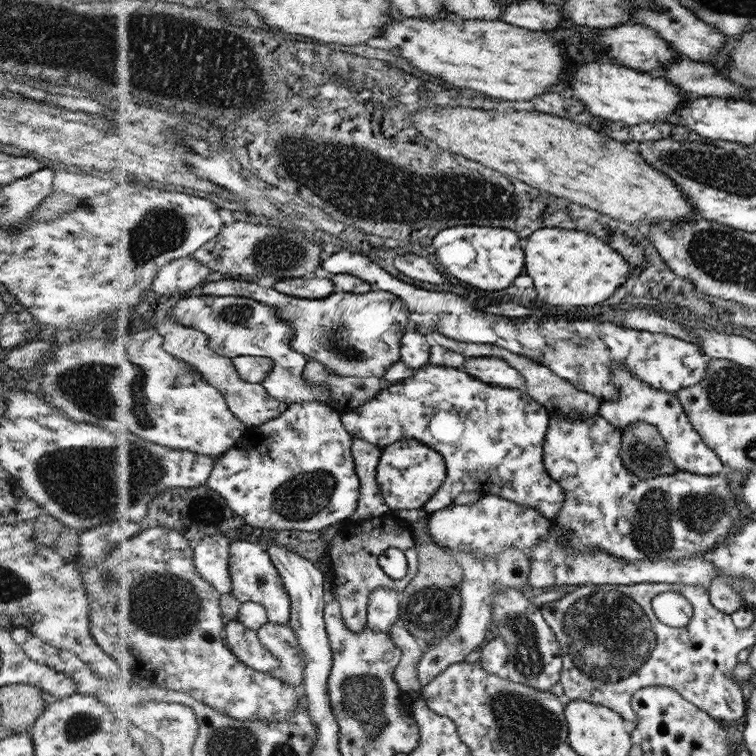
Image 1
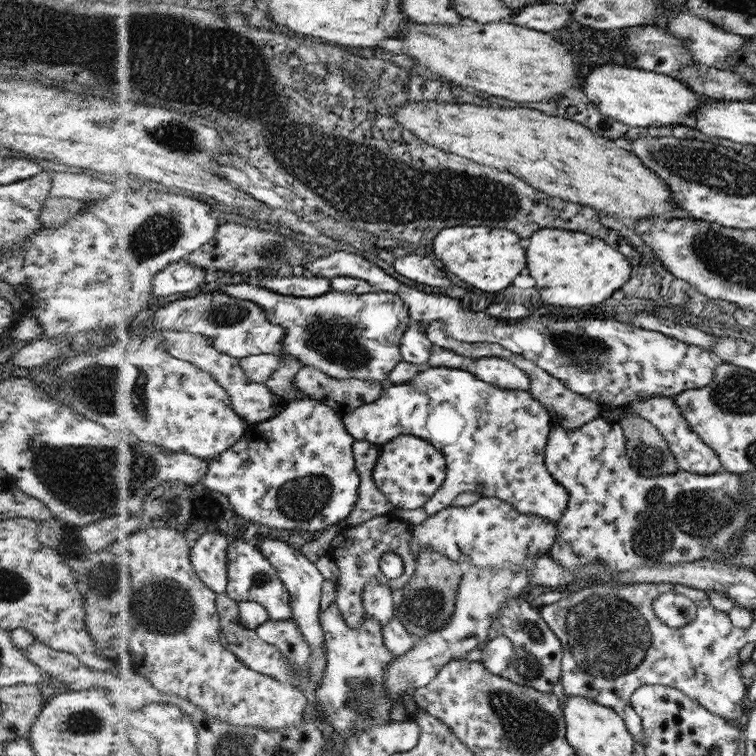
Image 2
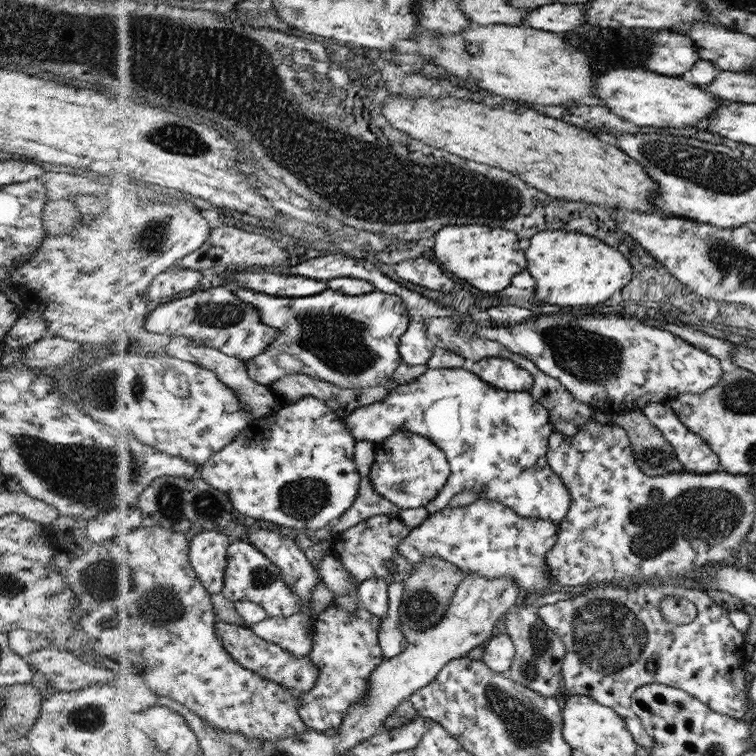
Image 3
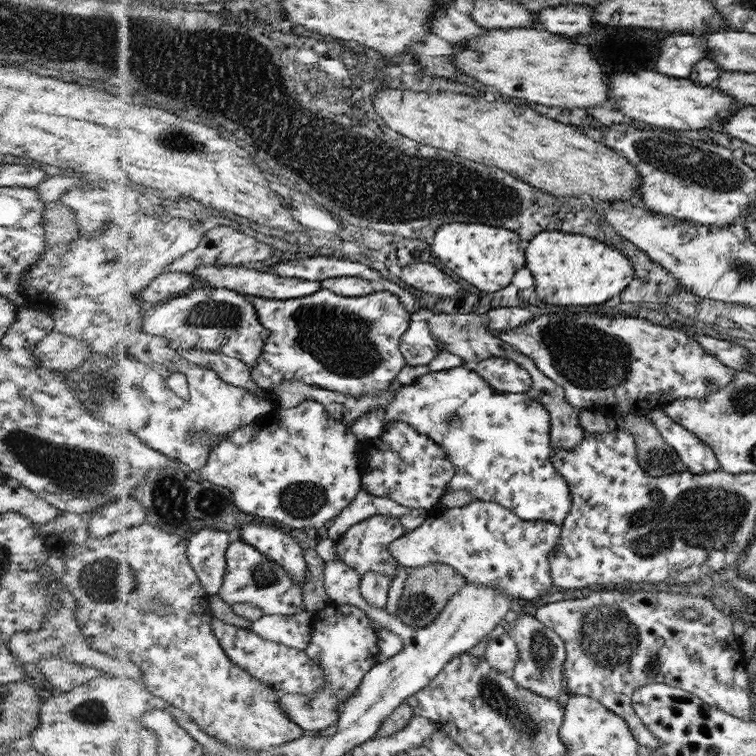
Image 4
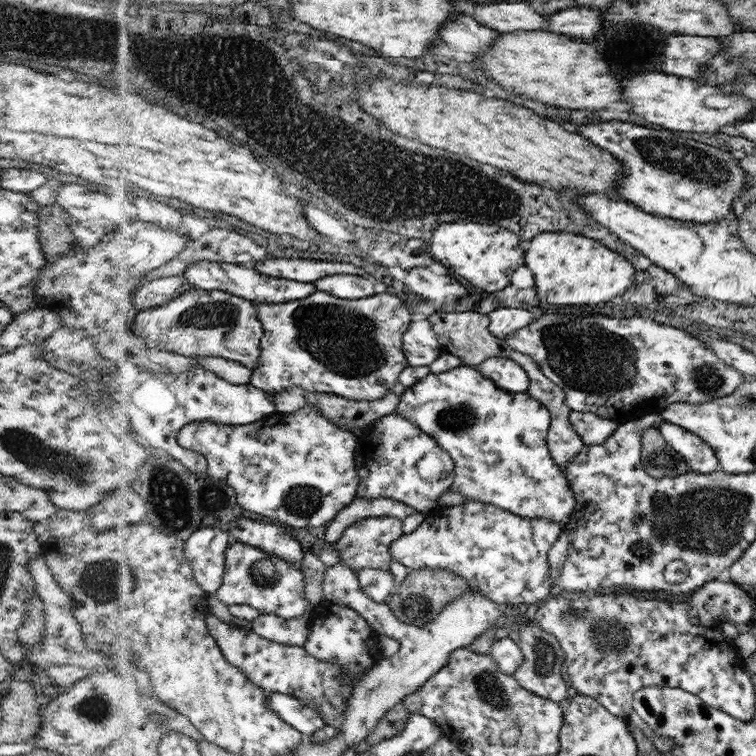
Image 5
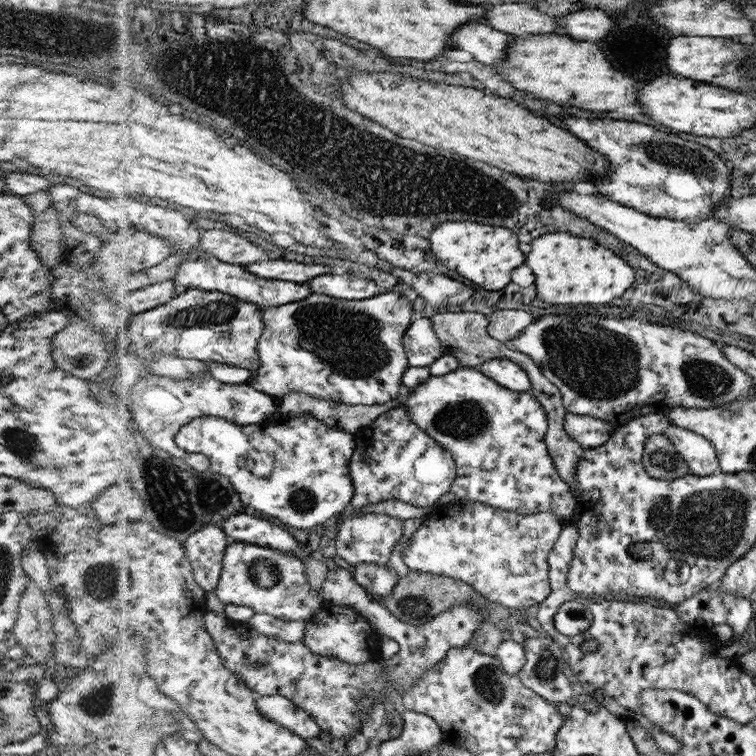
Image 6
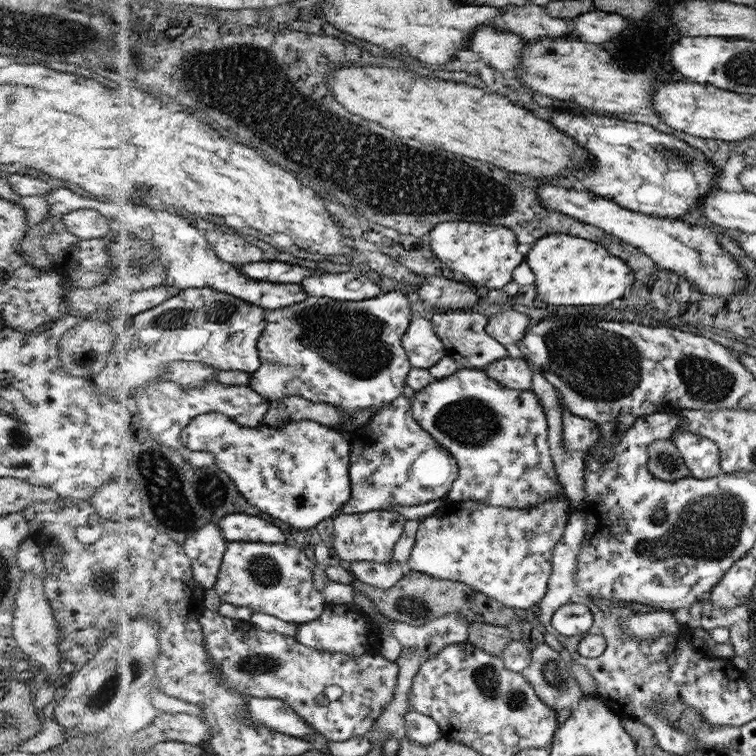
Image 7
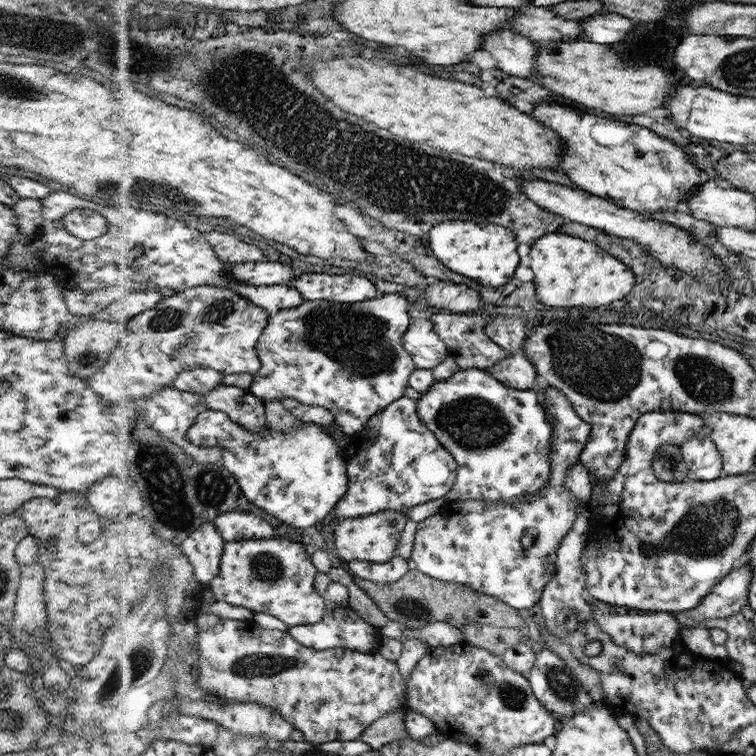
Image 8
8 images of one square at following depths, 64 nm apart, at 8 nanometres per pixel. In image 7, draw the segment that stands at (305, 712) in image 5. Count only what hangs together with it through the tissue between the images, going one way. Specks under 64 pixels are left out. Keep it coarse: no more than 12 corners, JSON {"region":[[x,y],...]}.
{"region":[[252,697],[248,720],[303,738],[316,732],[288,704]]}

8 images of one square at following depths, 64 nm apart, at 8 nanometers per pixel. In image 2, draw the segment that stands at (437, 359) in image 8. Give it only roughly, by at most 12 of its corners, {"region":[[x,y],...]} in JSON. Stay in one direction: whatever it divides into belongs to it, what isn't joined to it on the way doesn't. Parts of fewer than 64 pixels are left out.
{"region":[[418,323],[400,338],[401,361],[427,365],[432,345]]}

